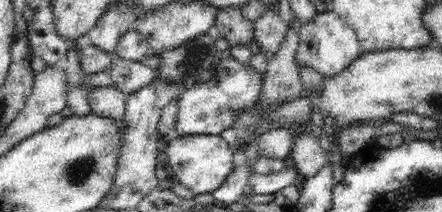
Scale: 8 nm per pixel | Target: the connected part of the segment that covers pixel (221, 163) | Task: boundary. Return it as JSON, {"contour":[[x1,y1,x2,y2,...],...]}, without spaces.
{"contour":[[220,135,175,136,170,138,166,148,168,166,174,173,173,180,180,182,195,195,212,193,228,178,237,165,234,148]]}

